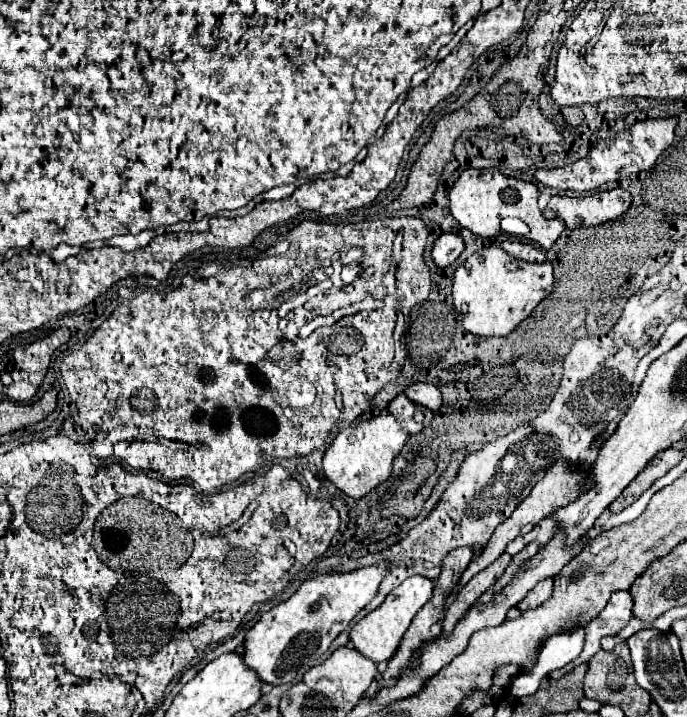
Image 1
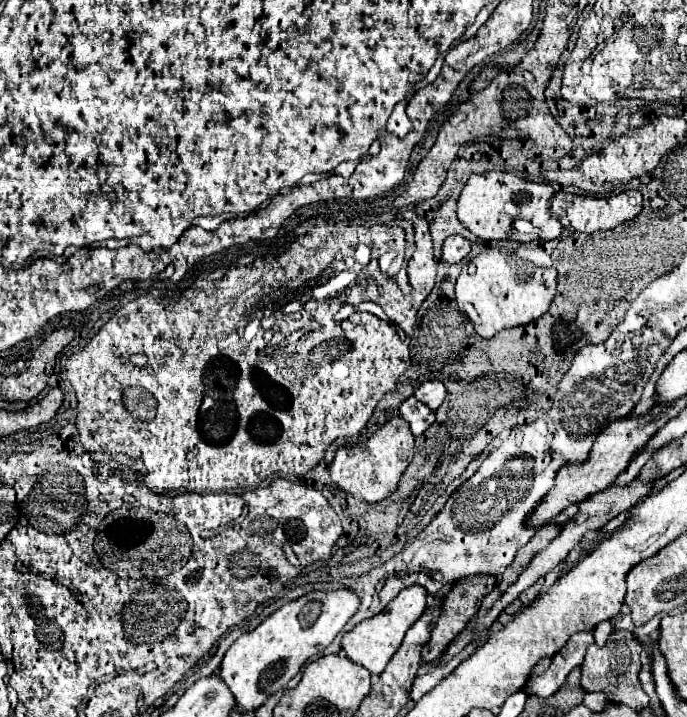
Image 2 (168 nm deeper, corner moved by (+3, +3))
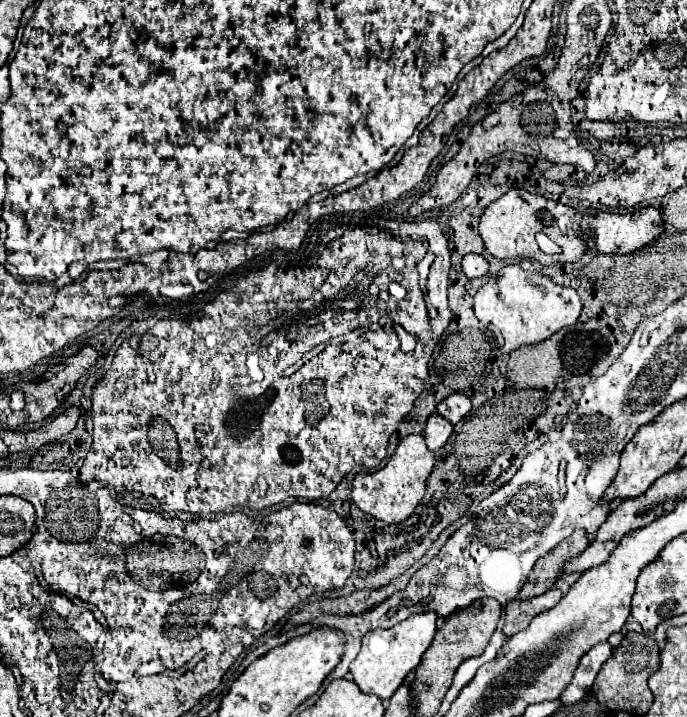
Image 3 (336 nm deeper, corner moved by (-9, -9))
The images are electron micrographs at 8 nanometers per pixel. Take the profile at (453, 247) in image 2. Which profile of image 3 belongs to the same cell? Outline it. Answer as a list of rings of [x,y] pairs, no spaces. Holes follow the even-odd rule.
[[[466,254],[462,258],[462,272],[468,278],[480,278],[488,272],[488,262],[480,254]]]

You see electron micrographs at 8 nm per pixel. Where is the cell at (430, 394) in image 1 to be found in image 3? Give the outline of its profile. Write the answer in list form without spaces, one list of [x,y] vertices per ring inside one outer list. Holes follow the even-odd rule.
[[[454,392],[454,394],[450,394],[448,398],[444,398],[444,400],[436,406],[436,412],[438,412],[440,416],[444,416],[450,424],[456,424],[458,420],[462,420],[462,418],[468,414],[470,408],[472,408],[470,398],[464,396],[462,392]]]

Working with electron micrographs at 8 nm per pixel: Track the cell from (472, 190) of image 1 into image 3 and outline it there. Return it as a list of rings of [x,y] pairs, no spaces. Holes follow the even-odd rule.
[[[510,188],[504,196],[500,196],[498,200],[490,202],[484,210],[484,214],[480,216],[480,224],[478,224],[478,230],[480,230],[480,236],[488,248],[488,252],[494,256],[494,258],[532,258],[532,260],[538,260],[540,264],[548,266],[552,262],[576,262],[584,252],[586,252],[586,242],[576,234],[576,210],[570,208],[570,206],[564,206],[560,202],[554,202],[554,200],[548,200],[544,196],[538,196],[538,194],[530,194],[526,190],[520,190],[520,188]],[[536,232],[544,232],[550,236],[550,240],[554,240],[560,248],[562,248],[562,254],[544,254],[538,244],[536,244]]]

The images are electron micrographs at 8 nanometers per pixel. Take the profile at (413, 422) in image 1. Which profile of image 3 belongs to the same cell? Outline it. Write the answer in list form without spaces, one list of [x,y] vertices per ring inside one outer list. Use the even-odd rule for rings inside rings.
[[[438,414],[428,416],[426,428],[424,428],[424,442],[430,450],[438,450],[446,444],[446,440],[452,434],[452,424],[446,418],[440,418]]]

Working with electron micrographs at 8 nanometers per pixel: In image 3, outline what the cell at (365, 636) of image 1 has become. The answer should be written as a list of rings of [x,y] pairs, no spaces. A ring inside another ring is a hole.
[[[422,612],[410,616],[408,620],[396,624],[390,630],[372,630],[362,638],[362,650],[350,664],[352,680],[366,694],[376,694],[378,698],[390,698],[394,690],[404,682],[408,672],[420,664],[422,654],[428,650],[436,632],[436,612]]]

